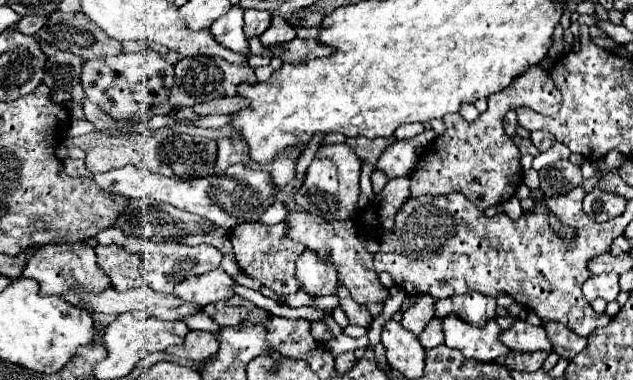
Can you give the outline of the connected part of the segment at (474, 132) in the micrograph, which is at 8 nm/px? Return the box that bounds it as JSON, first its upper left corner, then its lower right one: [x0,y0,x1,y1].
[410,65,562,211]

